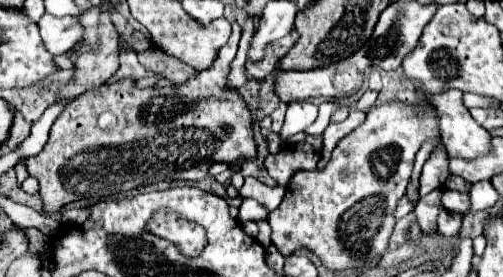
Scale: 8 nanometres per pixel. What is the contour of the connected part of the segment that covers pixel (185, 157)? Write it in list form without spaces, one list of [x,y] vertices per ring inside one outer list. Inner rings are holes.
[[[233,22],[233,34],[229,42],[219,50],[219,60],[215,60],[209,70],[197,72],[197,76],[183,86],[139,88],[131,78],[123,78],[111,84],[103,84],[101,88],[93,88],[91,92],[85,92],[73,100],[57,116],[43,150],[37,156],[25,158],[29,176],[37,178],[39,182],[39,194],[45,208],[49,212],[59,212],[69,202],[95,196],[105,198],[161,180],[203,180],[209,172],[211,162],[241,164],[249,158],[255,158],[257,152],[249,108],[237,92],[225,88],[225,78],[237,54],[241,32],[243,28]],[[225,126],[231,128],[231,134],[225,134]]]

